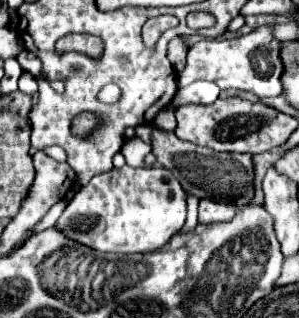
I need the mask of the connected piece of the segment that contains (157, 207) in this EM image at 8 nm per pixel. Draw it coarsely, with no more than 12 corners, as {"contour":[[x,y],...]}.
{"contour":[[112,168],[56,226],[98,252],[146,254],[186,222],[166,168]]}

